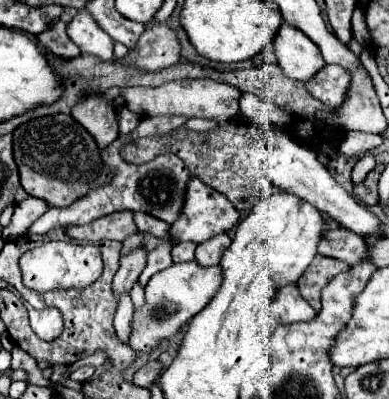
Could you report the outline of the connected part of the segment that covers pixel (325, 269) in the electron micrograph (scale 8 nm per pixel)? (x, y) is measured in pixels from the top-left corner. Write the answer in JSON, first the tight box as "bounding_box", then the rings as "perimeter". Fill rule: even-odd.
{"bounding_box":[298,255,348,311],"perimeter":[[[316,255],[314,261],[310,263],[310,267],[302,273],[302,279],[298,279],[300,295],[316,311],[320,311],[320,291],[324,289],[324,285],[328,285],[328,281],[332,277],[336,277],[338,273],[342,273],[346,269],[348,269],[348,263],[344,263],[344,261],[324,257],[324,255]]]}

